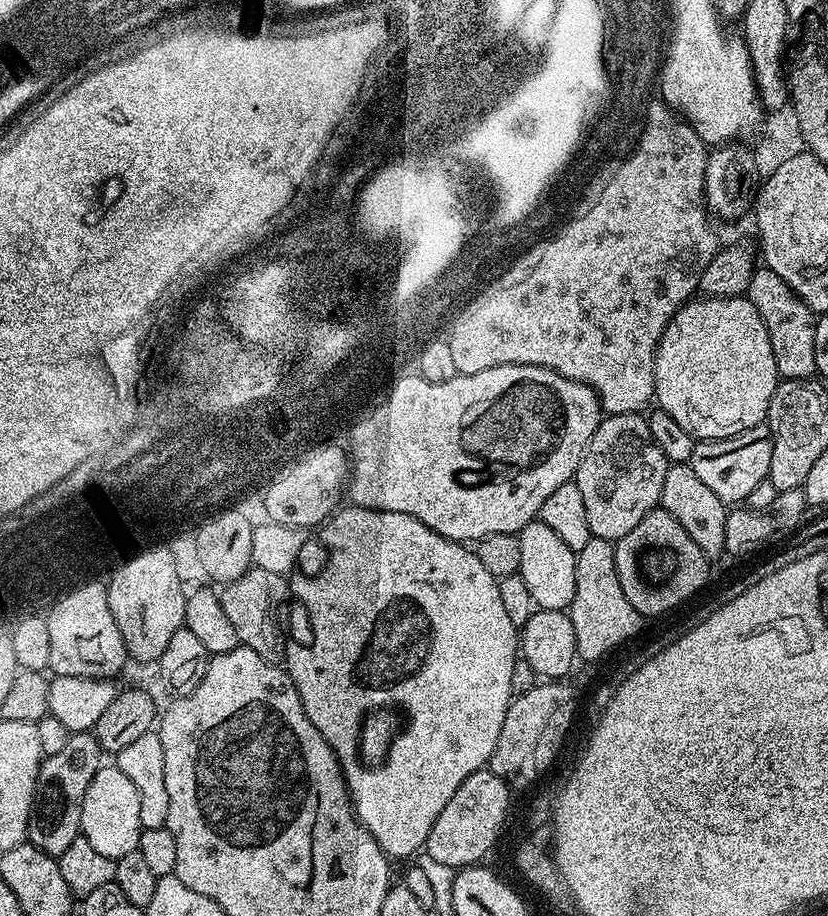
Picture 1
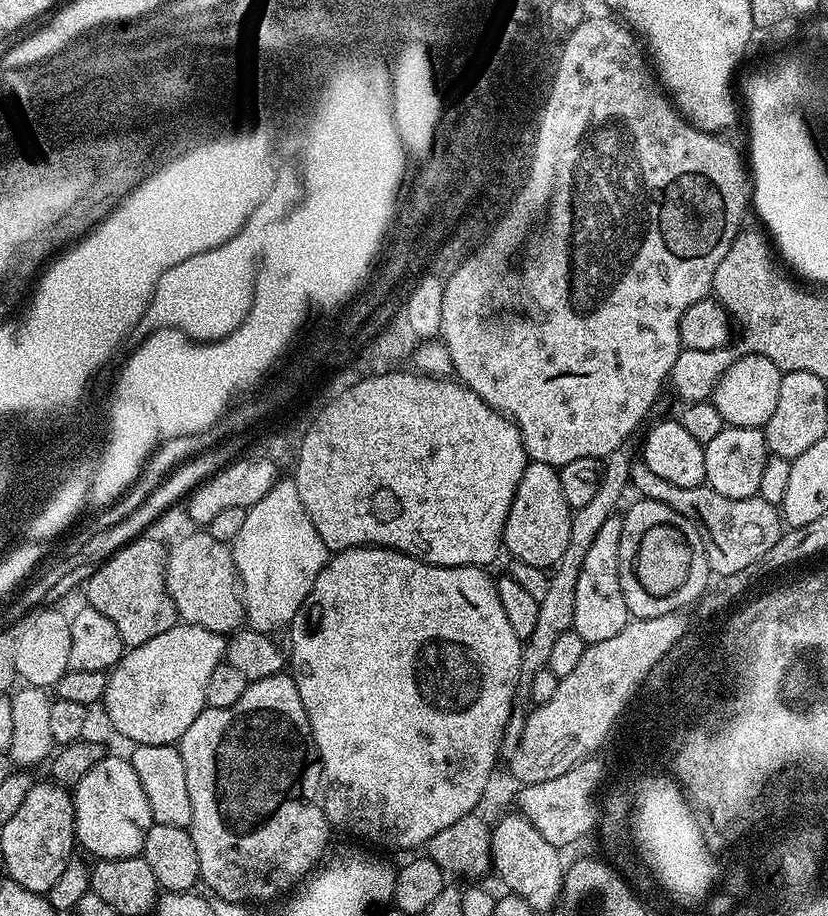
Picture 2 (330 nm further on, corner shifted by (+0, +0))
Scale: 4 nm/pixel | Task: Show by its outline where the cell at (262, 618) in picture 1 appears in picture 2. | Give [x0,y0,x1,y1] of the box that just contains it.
[166,530,245,634]

